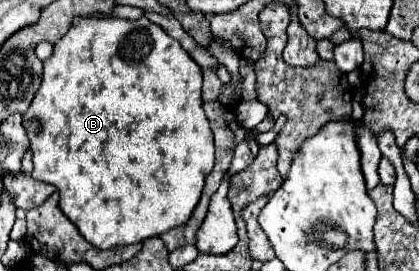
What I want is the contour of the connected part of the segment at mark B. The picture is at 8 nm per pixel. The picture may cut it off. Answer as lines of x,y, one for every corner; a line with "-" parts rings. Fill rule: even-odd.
144,16
138,20
120,20
120,18
76,18
72,20
70,30
54,44
52,56
44,60
44,74
42,74
42,86
38,88
30,108
22,114
24,116
24,128
30,138
30,150
34,160
34,172
32,178
40,182
48,182
56,186
60,194
60,210
66,214
66,218
80,230
80,234
96,248
114,248
114,246
126,246
144,242
146,238
160,236
184,222
188,222
192,210
196,208
204,178
214,168
214,144
212,144
212,130
208,124
208,118
202,110
202,72
200,66
190,58
190,54
180,46
178,40
168,36
160,26
148,22

